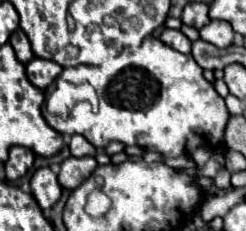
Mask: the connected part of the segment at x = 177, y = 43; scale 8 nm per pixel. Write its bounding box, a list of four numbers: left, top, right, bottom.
[159,29,191,53]

